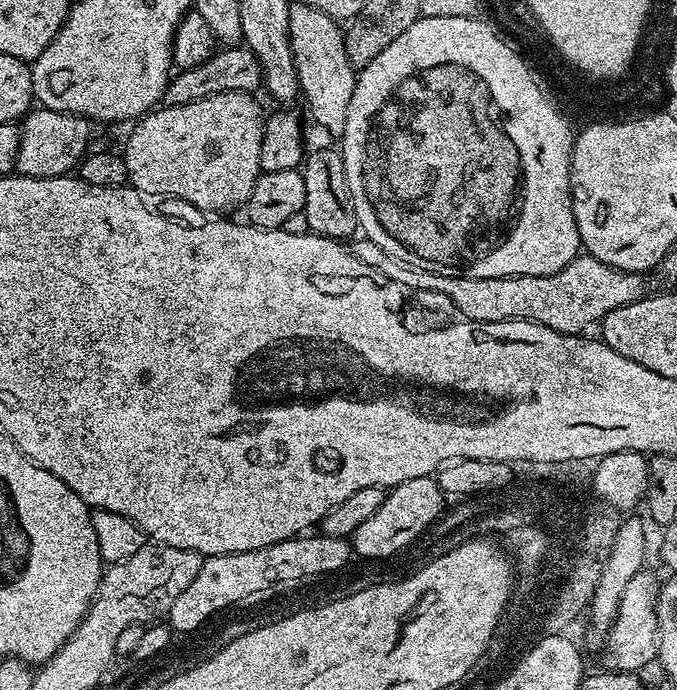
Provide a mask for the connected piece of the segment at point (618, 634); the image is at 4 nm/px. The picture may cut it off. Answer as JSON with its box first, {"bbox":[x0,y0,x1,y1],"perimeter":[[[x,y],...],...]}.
{"bbox":[604,570,661,673],"perimeter":[[[643,570],[634,574],[630,584],[622,594],[620,608],[617,610],[612,627],[606,633],[608,649],[604,652],[605,669],[614,672],[639,673],[648,663],[658,656],[658,626],[656,625],[656,596],[660,592],[661,581],[654,573]]]}

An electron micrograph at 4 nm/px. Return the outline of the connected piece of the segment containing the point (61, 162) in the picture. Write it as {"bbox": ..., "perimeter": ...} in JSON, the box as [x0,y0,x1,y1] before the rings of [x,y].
{"bbox":[15,106,93,178],"perimeter":[[[39,106],[33,107],[19,125],[20,145],[15,171],[30,178],[69,175],[89,151],[92,128],[93,125],[82,116]]]}

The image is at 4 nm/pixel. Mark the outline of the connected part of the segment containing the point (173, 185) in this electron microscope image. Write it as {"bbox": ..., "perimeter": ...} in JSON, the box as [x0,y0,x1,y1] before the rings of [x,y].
{"bbox":[122,92,265,214],"perimeter":[[[247,92],[220,93],[186,105],[160,106],[135,121],[122,155],[128,171],[128,184],[141,193],[177,196],[208,214],[228,214],[231,208],[247,205],[250,190],[260,177],[260,151],[265,117],[260,116],[257,97]]]}

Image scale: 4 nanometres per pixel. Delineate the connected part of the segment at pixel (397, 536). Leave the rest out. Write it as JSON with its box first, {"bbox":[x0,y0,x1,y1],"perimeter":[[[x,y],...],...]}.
{"bbox":[350,476,444,560],"perimeter":[[[432,476],[410,478],[396,485],[385,495],[382,506],[374,510],[373,516],[366,518],[366,522],[352,532],[350,543],[353,553],[357,557],[365,556],[368,560],[384,560],[402,551],[407,544],[414,543],[432,523],[435,525],[441,519],[444,503],[444,492]]]}

